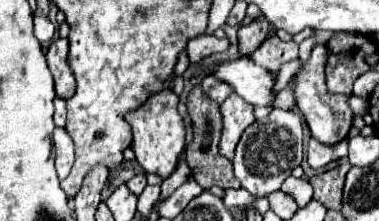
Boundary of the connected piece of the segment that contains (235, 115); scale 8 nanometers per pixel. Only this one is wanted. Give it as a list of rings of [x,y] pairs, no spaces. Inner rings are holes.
[[[232,93],[220,105],[220,113],[222,113],[222,139],[218,151],[224,157],[232,159],[240,135],[254,121],[254,107],[250,103],[244,103],[244,99],[240,99],[236,93]]]

